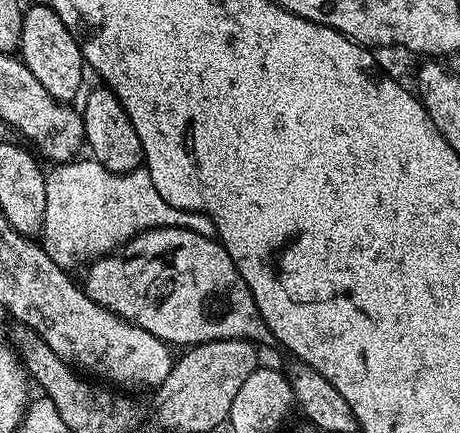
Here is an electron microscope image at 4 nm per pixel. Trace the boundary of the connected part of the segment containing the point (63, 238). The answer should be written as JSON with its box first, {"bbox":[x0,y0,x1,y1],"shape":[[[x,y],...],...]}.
{"bbox":[38,160,213,268],"shape":[[[95,160],[80,161],[53,165],[52,171],[49,169],[44,176],[46,214],[42,216],[38,238],[54,264],[72,268],[79,258],[87,254],[111,254],[136,234],[152,230],[155,226],[191,223],[201,232],[213,229],[212,221],[204,214],[193,214],[191,210],[179,210],[166,204],[166,200],[158,196],[158,188],[154,188],[154,180],[150,180],[150,172],[146,168],[119,174],[110,172]]]}

